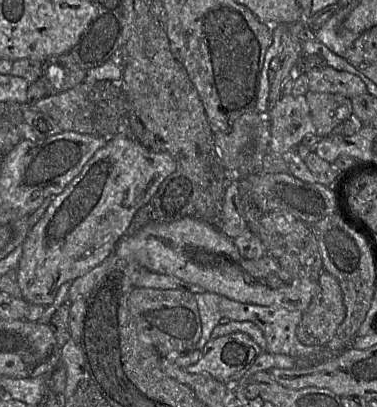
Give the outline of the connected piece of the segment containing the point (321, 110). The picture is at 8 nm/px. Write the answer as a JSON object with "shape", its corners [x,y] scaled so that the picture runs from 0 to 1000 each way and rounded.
{"shape":[[[817,224],[809,241],[822,265],[838,332],[857,339],[936,280],[931,243],[902,231]]]}

